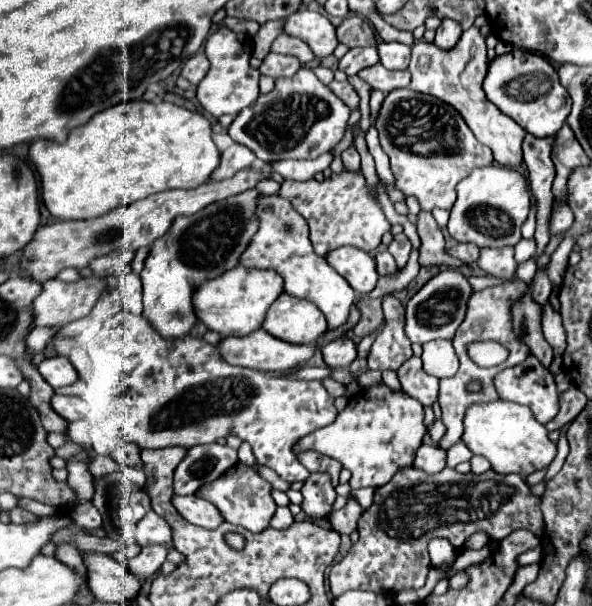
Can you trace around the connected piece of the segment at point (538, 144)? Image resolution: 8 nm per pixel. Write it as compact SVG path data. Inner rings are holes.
M526 135L522 143L522 157L528 165L528 181L530 191L536 199L536 230L534 241L536 241L536 253L534 257L540 257L550 241L549 223L552 211L552 181L554 181L554 163L550 159L554 137L532 137Z

